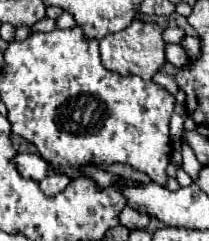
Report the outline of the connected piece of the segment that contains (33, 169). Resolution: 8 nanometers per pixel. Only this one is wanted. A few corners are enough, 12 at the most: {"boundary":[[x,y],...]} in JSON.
{"boundary":[[18,154],[16,166],[24,178],[42,180],[54,172],[36,154]]}

